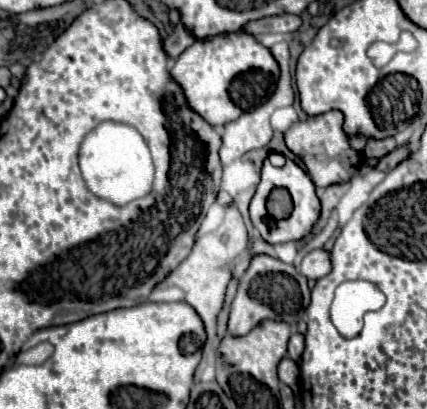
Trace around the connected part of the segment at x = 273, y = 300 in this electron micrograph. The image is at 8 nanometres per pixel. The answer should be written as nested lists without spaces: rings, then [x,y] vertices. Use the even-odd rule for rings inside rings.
[[[256,254],[252,256],[248,270],[240,278],[238,292],[230,310],[228,332],[234,336],[248,334],[266,318],[294,324],[298,322],[298,312],[304,308],[304,294],[310,294],[306,278],[292,264],[284,264],[268,254]]]

